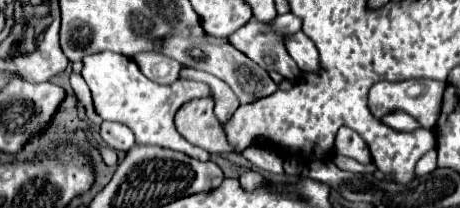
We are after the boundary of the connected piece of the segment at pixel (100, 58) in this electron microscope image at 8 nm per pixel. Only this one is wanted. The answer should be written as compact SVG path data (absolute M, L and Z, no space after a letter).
M113 51L87 55L83 59L81 75L93 93L93 105L95 105L97 115L103 121L117 121L117 123L127 125L133 131L135 141L139 145L157 145L157 147L181 151L199 161L211 159L211 155L205 149L199 149L199 147L187 143L177 133L175 123L173 123L175 113L181 109L183 103L193 101L193 99L211 97L211 87L207 83L199 83L199 81L191 81L191 79L177 79L171 85L153 83L139 71L139 67L133 59L129 59L127 55L113 53Z

